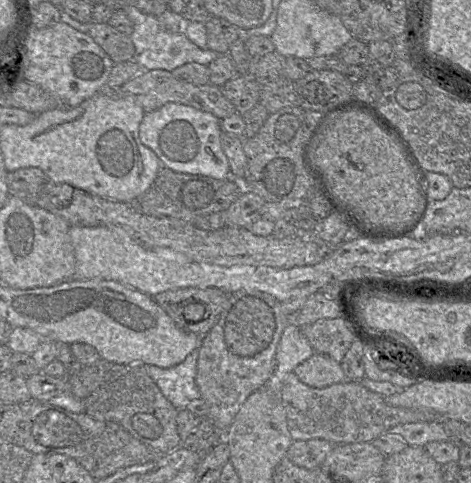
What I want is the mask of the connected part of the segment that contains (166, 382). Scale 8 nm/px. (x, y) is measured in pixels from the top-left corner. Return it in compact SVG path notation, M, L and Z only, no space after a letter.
M195 349L181 363L169 368L145 365L147 373L162 394L178 410L201 397L196 384L198 351Z

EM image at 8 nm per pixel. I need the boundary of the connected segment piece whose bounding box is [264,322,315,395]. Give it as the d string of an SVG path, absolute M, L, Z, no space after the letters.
M290 322L283 330L277 345L274 372L264 387L280 395L286 375L314 353L315 350L302 329L296 323Z

